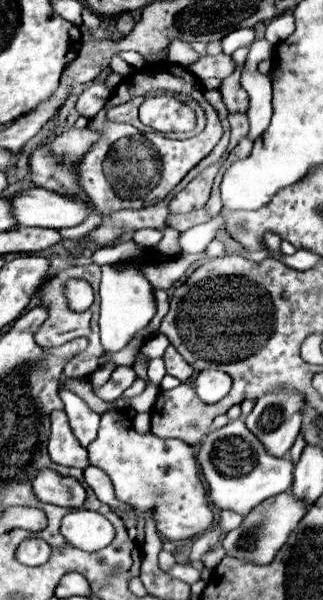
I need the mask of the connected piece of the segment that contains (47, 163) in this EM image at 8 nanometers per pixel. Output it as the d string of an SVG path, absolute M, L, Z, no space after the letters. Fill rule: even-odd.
M70 127L66 129L58 139L54 139L52 143L48 143L46 147L36 149L30 155L30 171L32 171L32 181L38 187L46 187L50 191L62 193L62 195L76 195L78 191L78 177L76 177L76 165L80 161L80 157L92 147L92 143L98 139L98 135L94 131L86 129L76 129Z

